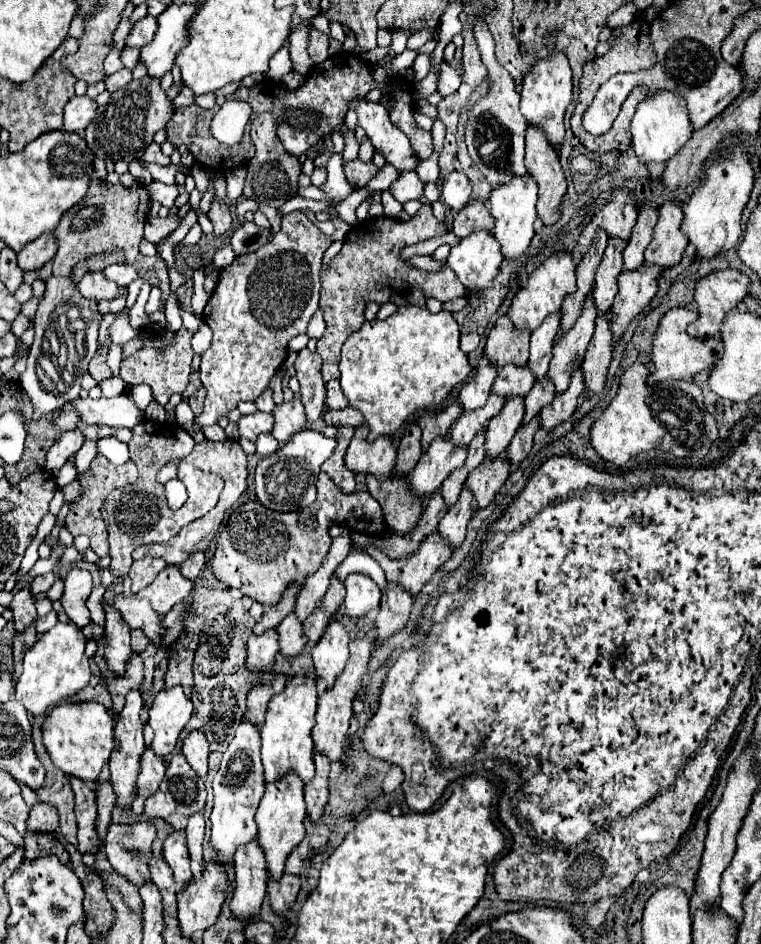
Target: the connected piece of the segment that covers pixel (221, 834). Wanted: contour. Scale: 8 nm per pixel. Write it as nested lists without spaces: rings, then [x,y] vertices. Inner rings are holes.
[[[242,717],[234,739],[222,755],[220,769],[212,781],[214,789],[214,807],[210,813],[212,823],[212,845],[220,855],[232,857],[240,845],[246,845],[256,837],[256,809],[264,793],[264,771],[260,761],[260,731],[256,723],[250,723]]]

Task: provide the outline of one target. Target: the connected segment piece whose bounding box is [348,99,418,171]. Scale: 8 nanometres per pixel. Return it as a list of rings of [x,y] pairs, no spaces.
[[[352,99],[348,107],[358,115],[360,127],[366,131],[372,145],[386,157],[388,163],[400,171],[416,169],[418,159],[410,147],[410,141],[398,127],[392,125],[388,111],[380,103]]]

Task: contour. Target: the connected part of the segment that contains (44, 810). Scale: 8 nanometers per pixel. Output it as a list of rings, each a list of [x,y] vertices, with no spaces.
[[[36,803],[30,809],[30,817],[28,817],[28,831],[34,833],[52,833],[58,829],[58,815],[56,815],[56,807],[52,807],[50,803]]]

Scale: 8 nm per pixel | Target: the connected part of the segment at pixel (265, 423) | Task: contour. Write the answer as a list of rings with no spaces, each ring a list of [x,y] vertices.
[[[256,411],[252,415],[242,415],[238,421],[238,431],[240,437],[246,437],[250,441],[256,441],[260,433],[268,433],[274,427],[274,417],[270,413]]]

